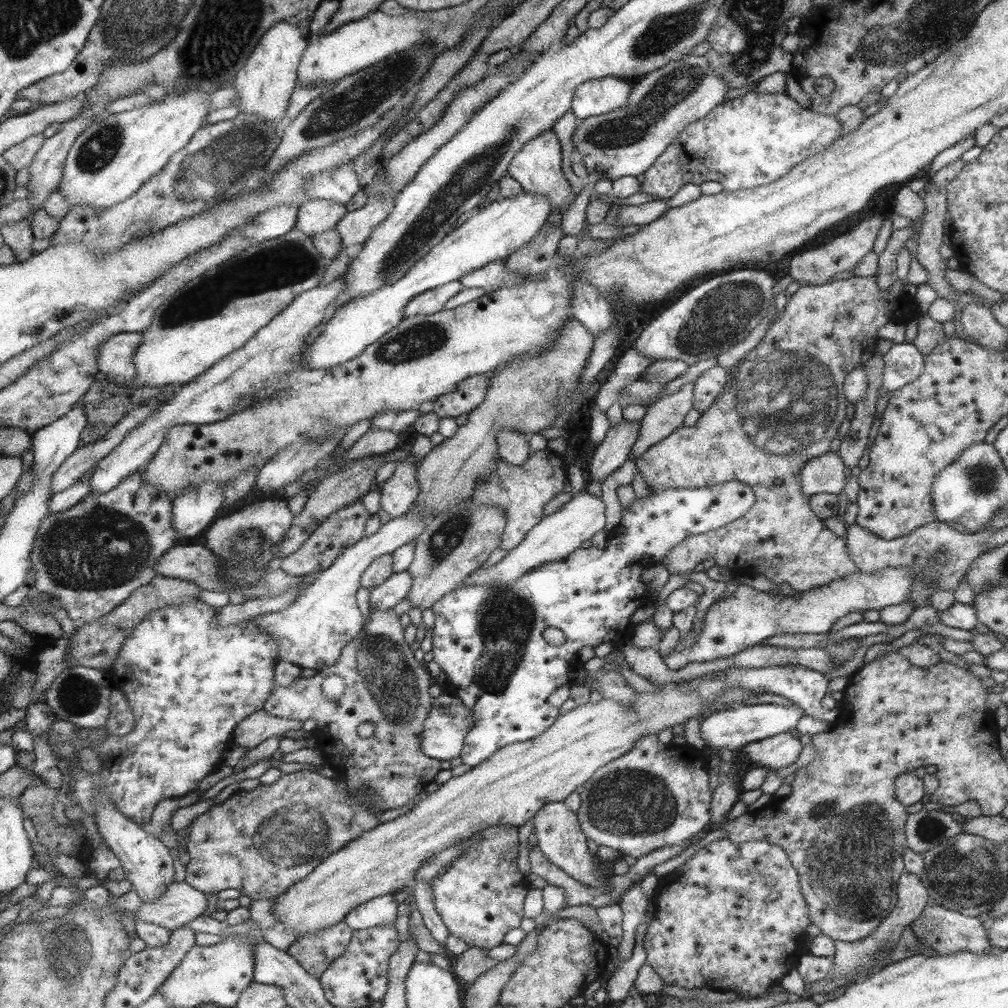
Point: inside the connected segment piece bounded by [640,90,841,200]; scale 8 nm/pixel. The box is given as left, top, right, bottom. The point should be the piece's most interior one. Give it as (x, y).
(752, 140)

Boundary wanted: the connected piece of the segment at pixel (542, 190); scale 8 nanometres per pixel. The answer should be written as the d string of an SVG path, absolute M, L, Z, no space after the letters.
M545 131L539 137L533 138L512 158L507 168L508 175L520 184L523 191L534 195L543 195L549 199L552 210L561 208L561 214L566 211L577 195L570 193L569 183L561 172L561 153L559 142L552 131Z

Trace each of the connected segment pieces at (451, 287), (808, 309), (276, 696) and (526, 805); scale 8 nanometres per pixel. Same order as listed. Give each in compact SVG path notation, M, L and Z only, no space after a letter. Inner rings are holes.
M458 280L437 286L436 289L426 290L407 302L407 305L403 308L403 317L435 314L443 310L443 304L460 290L462 290L462 286Z
M876 275L865 278L852 277L847 280L836 282L829 281L820 285L801 284L787 300L781 316L776 319L772 325L769 325L769 328L765 331L764 336L757 345L745 353L745 356L740 359L736 370L731 373L733 376L731 387L722 389L720 394L711 403L711 406L700 413L700 417L693 426L681 426L676 428L671 434L663 438L663 440L657 442L657 444L648 446L647 450L634 460L636 470L639 471L641 479L651 492L659 492L661 489L697 489L713 484L721 485L729 481L737 481L751 487L753 495L756 496L756 501L751 508L749 508L749 511L744 517L731 522L729 525L723 526L721 529L685 538L680 545L675 546L669 551L669 555L665 557L664 561L660 562L669 575L691 572L697 564L708 558L712 558L715 561L715 565L729 568L729 570L732 571L731 576L735 579L743 575L761 575L765 576L765 578L770 578L771 582L774 582L777 586L783 582L787 588L803 592L816 589L818 586L828 585L828 582L831 581L839 581L840 578L845 578L857 572L856 563L854 563L850 558L851 556L848 555L848 546L845 546L843 538L838 538L835 534L827 530L826 526L823 525L824 522L817 518L815 512L812 511L809 496L805 496L804 492L801 491L801 484L799 484L799 475L797 475L797 471L801 470L801 466L805 466L805 461L819 456L820 454L827 453L831 440L837 437L837 427L845 420L845 398L843 393L844 378L860 364L861 340L865 338L874 338L877 340L877 336L875 335L876 331L886 322L900 322L905 325L911 320L915 320L917 323L917 333L912 340L912 345L919 354L924 356L928 355L937 345L945 340L945 334L941 329L941 323L934 321L928 317L927 314L922 315L915 307L915 304L911 303L911 297L902 291L900 291L898 295L886 295L888 289L889 288L886 290L879 290L879 288L877 288ZM775 479L782 482L780 486L774 484Z
M371 610L369 616L367 616L366 623L364 627L360 630L359 633L356 634L355 637L352 638L351 641L348 642L347 645L343 646L340 650L340 656L338 660L333 665L324 666L318 670L311 677L301 677L299 681L295 682L295 684L281 686L280 684L275 684L272 686L271 693L267 700L265 700L262 710L264 710L267 714L271 716L277 716L279 718L286 718L287 720L299 720L299 722L303 722L304 720L313 720L315 723L315 728L313 730L316 748L322 754L323 763L328 765L331 770L337 776L341 776L344 782L346 780L347 790L349 792L356 791L361 787L365 787L368 791L375 793L378 796L380 802L378 802L378 806L376 806L376 810L374 812L383 812L383 810L391 810L392 808L399 808L399 806L403 806L415 794L419 794L424 792L424 788L433 781L433 777L437 772L439 772L439 761L436 759L428 758L424 752L421 752L421 732L423 732L423 724L432 708L432 700L427 696L427 688L431 686L431 678L429 678L429 674L421 668L421 664L417 662L417 660L413 660L413 652L411 652L411 648L407 646L407 642L405 642L405 638L403 638L403 628L401 628L401 624L399 624L399 617L393 610ZM331 674L336 674L340 676L344 682L344 691L341 693L341 696L336 700L326 699L323 695L321 695L320 684L323 678L327 678L327 676ZM363 722L373 722L373 732L369 737L361 738L357 735L357 726L359 724L363 724Z
M704 677L680 683L656 685L656 690L636 693L636 700L630 705L603 698L595 703L575 705L571 710L558 716L556 721L539 736L525 742L503 746L488 760L481 761L480 765L473 766L460 776L451 777L445 783L439 784L438 789L426 794L426 797L421 799L411 811L381 823L369 832L354 838L320 862L307 877L296 882L291 888L285 889L285 892L279 894L273 902L272 914L275 917L275 924L283 924L286 928L294 930L295 939L309 932L325 930L336 925L344 920L350 909L355 909L356 906L372 898L393 894L403 885L411 884L416 870L423 865L423 862L429 860L432 854L457 845L472 834L490 826L521 826L532 819L543 805L565 800L573 790L578 790L585 782L591 780L593 773L601 766L629 753L634 742L640 738L648 734L657 734L663 728L671 729L672 726L683 725L683 722L687 722L689 718L699 718L720 710L724 711L727 704L735 705L750 696L762 693L739 687L727 687L708 703L698 694L698 686Z

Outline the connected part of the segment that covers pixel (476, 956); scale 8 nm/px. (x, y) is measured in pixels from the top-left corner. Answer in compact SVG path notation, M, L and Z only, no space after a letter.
M477 947L467 948L460 956L457 956L455 966L453 966L453 974L457 975L462 983L470 984L475 982L481 974L487 973L489 969L500 964L488 958L485 951L477 949Z

